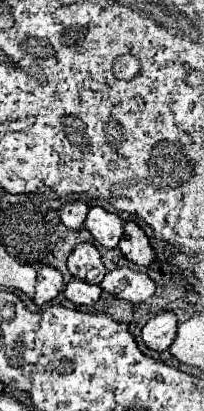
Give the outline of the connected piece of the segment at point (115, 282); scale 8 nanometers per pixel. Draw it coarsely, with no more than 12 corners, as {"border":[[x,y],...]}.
{"border":[[132,267],[106,273],[100,287],[130,303],[154,293],[154,281]]}

